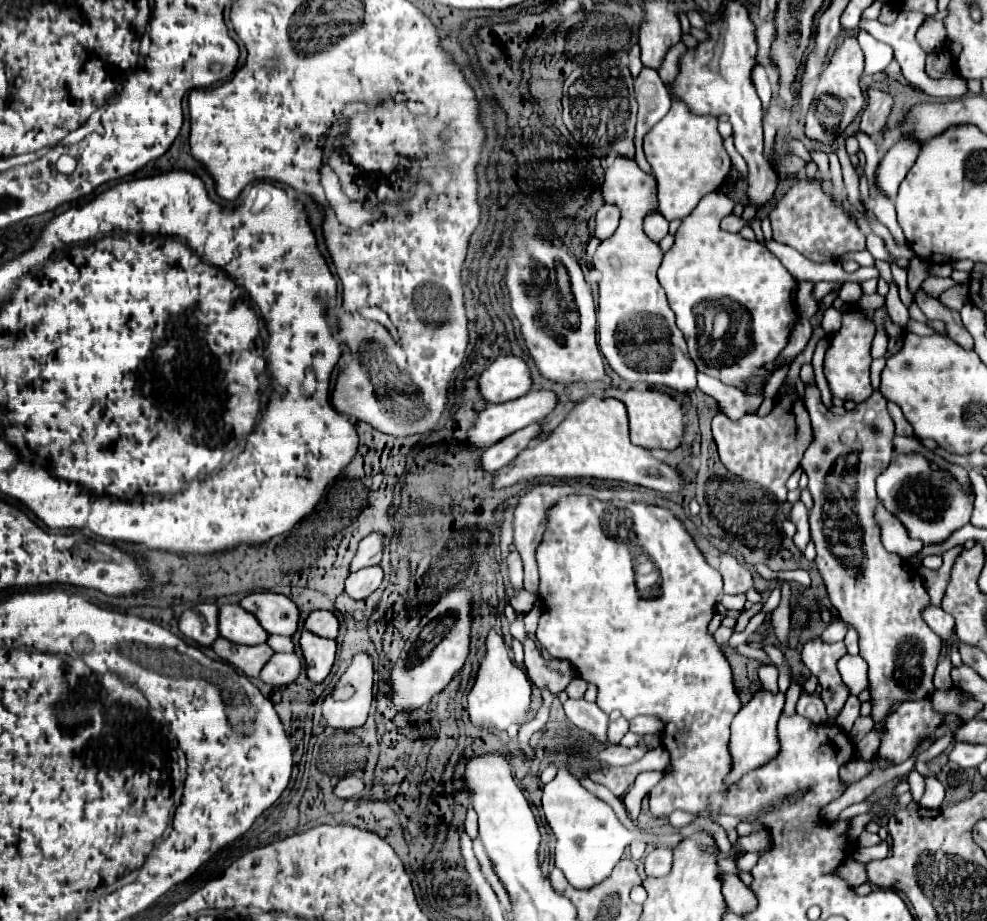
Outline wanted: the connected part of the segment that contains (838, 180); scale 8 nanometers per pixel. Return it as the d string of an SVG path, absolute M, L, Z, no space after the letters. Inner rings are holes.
M834 151L828 153L829 165L830 165L830 177L833 184L832 196L834 202L838 205L841 202L842 190L843 190L843 177L841 166L838 157Z

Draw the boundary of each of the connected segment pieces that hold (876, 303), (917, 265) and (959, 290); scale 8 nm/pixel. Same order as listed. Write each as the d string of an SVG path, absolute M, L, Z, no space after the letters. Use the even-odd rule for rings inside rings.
M863 294L861 298L855 303L860 309L877 309L885 304L885 297L878 294L865 295Z
M914 256L914 258L910 260L910 268L908 268L908 288L910 288L912 292L916 292L916 290L920 288L920 284L922 284L928 276L930 276L930 272L928 272L928 262L922 260L922 258L918 258L918 256Z
M956 284L956 286L948 288L946 292L942 292L940 298L942 298L942 302L944 302L948 308L962 310L962 306L966 304L966 298L968 298L968 286Z

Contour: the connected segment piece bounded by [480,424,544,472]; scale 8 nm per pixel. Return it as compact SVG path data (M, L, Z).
M532 424L532 426L526 426L524 430L518 430L510 436L506 436L504 440L492 444L490 448L486 448L482 452L482 460L480 460L480 466L488 472L496 472L508 464L514 462L514 458L532 442L536 440L538 436L542 436L544 430L542 430L542 424Z

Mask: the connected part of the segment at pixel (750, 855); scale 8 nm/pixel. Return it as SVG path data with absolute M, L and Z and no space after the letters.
M746 852L740 860L736 860L736 868L738 868L740 872L750 872L750 870L754 868L754 864L758 862L760 854L762 854L762 852Z

